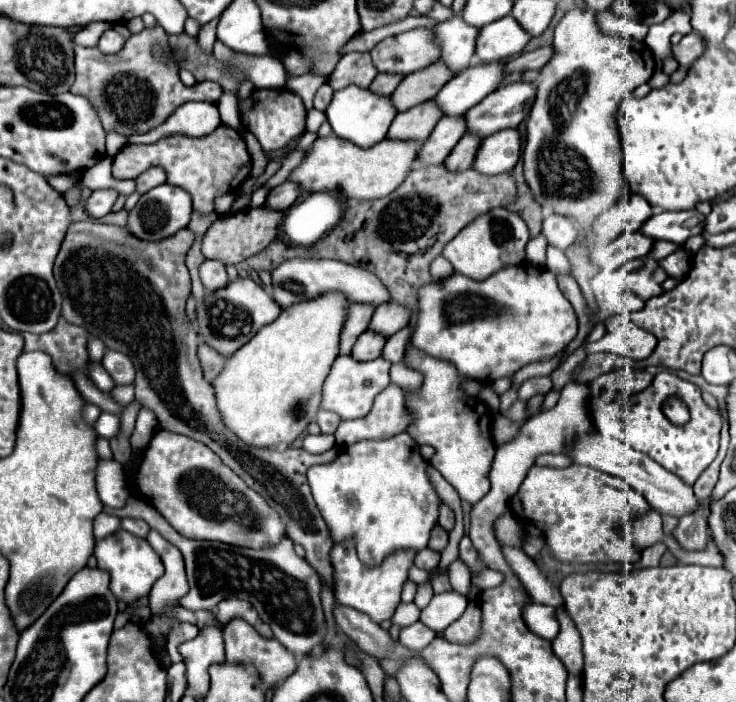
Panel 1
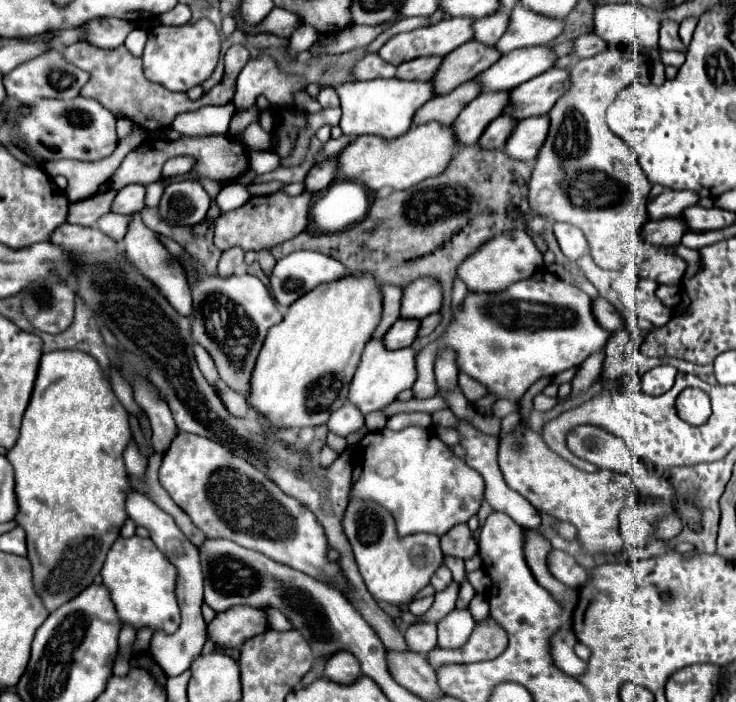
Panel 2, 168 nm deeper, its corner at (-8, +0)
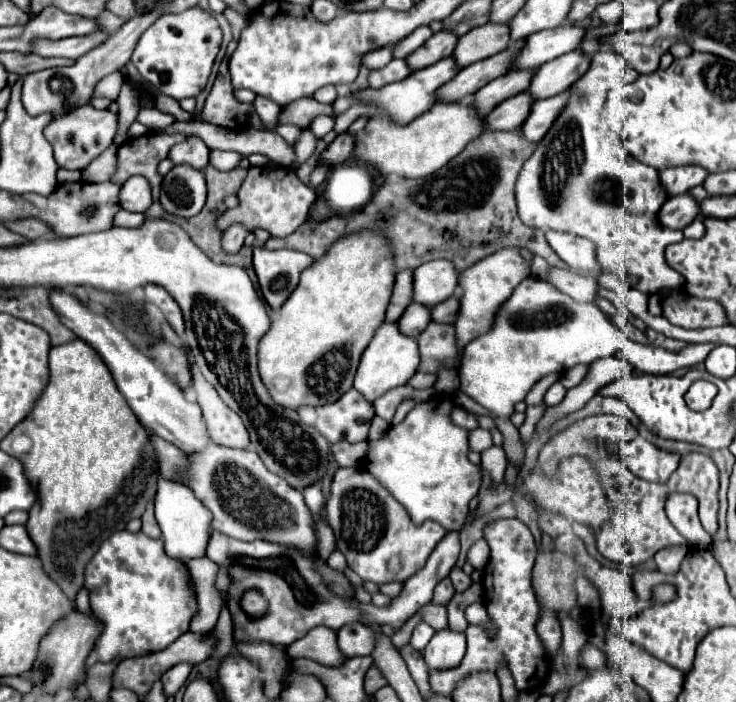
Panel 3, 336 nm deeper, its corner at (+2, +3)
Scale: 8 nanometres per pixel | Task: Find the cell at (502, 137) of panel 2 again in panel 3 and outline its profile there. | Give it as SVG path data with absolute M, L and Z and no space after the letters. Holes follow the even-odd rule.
M526 92L512 96L510 100L504 100L502 104L498 104L484 122L486 130L516 130L528 116L530 112L530 96L526 96Z

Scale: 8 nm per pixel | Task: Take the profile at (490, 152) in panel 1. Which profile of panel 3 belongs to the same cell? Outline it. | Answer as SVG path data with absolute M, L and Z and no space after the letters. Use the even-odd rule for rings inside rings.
M568 92L566 94L558 94L554 98L546 98L546 100L536 100L532 104L530 116L524 120L524 124L518 128L518 132L522 134L524 140L528 142L538 142L542 140L542 136L546 134L546 130L550 128L554 116L558 116L558 112L564 108L568 100Z

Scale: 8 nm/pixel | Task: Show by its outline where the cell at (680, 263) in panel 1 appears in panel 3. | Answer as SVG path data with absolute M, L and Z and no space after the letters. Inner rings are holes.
M598 50L594 56L590 56L588 72L570 88L568 104L562 108L546 136L538 142L534 154L522 166L516 180L516 202L524 224L540 230L550 228L570 232L592 240L596 246L596 258L604 270L610 270L620 278L628 278L628 286L638 288L640 292L656 294L662 288L678 288L684 284L682 276L670 268L664 258L666 246L680 242L684 236L680 230L662 228L656 220L656 214L666 200L666 194L658 184L658 170L634 160L634 156L626 152L622 140L600 122L606 92L618 78L622 78L626 68L628 64L618 52Z

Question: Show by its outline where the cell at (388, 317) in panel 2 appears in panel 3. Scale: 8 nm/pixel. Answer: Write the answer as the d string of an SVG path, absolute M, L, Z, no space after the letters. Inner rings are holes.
M402 270L396 274L390 304L386 310L386 322L396 322L406 310L406 306L410 304L410 276L412 276L412 270Z

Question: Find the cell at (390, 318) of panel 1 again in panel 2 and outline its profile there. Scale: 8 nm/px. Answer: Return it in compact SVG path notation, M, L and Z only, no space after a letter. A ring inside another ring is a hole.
M416 279L404 289L402 317L424 319L442 307L442 299L442 287L436 279Z

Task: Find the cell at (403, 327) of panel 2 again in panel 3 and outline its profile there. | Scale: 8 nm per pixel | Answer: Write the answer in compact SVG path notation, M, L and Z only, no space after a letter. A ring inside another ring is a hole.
M410 304L398 320L400 332L412 338L418 338L428 324L430 324L430 308L422 308L420 304Z

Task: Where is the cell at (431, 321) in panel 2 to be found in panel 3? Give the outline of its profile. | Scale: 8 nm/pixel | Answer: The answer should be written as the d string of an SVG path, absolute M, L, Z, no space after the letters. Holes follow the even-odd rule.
M450 296L442 304L436 304L430 308L430 318L432 322L444 322L444 324L454 324L458 314L458 298Z

